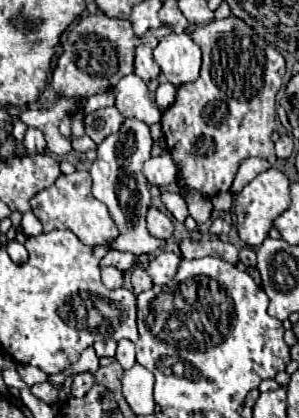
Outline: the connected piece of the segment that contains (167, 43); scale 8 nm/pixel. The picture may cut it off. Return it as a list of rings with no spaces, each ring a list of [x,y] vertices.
[[[168,34],[154,48],[154,60],[174,86],[194,82],[200,73],[200,48],[190,34]]]

